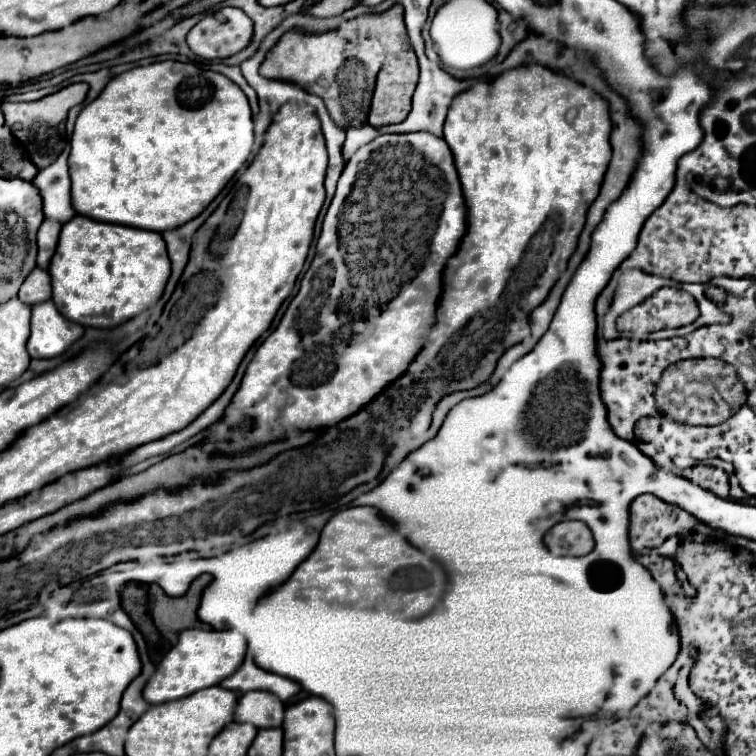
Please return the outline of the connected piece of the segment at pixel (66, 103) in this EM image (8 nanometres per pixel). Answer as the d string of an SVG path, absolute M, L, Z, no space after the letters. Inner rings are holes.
M72 83L72 85L52 93L52 95L38 99L38 101L28 101L28 103L6 101L6 103L2 103L2 113L6 117L6 125L12 129L14 137L18 137L24 143L30 159L34 161L34 165L38 169L48 167L62 153L62 149L66 145L66 133L64 133L66 125L64 125L64 121L68 117L70 107L82 103L86 93L88 93L86 83Z

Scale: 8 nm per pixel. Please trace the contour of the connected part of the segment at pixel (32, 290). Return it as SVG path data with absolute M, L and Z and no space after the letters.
M34 267L32 273L26 277L26 281L22 283L18 297L28 303L28 305L36 305L40 301L46 301L52 297L52 285L50 285L50 273Z

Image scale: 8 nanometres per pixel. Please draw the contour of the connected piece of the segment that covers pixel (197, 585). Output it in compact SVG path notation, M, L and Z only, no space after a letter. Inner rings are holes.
M200 575L192 581L190 589L182 597L168 597L158 585L150 585L148 589L148 607L160 635L172 645L178 639L178 633L188 627L210 629L196 617L200 597L204 587L210 583L210 575Z

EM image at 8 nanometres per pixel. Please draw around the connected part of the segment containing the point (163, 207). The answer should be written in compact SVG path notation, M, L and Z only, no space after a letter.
M162 61L130 69L114 77L104 93L88 103L76 119L68 159L72 205L78 213L98 221L122 223L158 233L172 229L174 225L198 217L210 201L214 201L248 159L252 143L254 129L248 99L240 87L232 85L222 73L180 61Z

